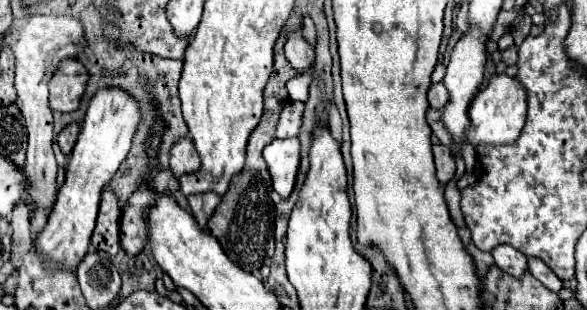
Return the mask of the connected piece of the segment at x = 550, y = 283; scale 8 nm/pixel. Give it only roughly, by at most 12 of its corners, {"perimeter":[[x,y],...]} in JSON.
{"perimeter":[[528,259],[530,273],[550,291],[558,293],[562,281],[544,265]]}

